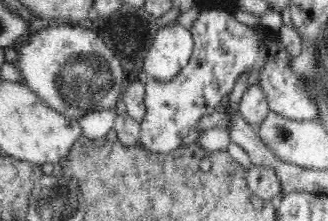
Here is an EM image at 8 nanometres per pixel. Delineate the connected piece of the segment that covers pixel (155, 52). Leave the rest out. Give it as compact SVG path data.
M178 22L158 28L151 48L145 54L143 69L148 77L167 80L177 75L189 62L193 52L193 37L189 29Z

